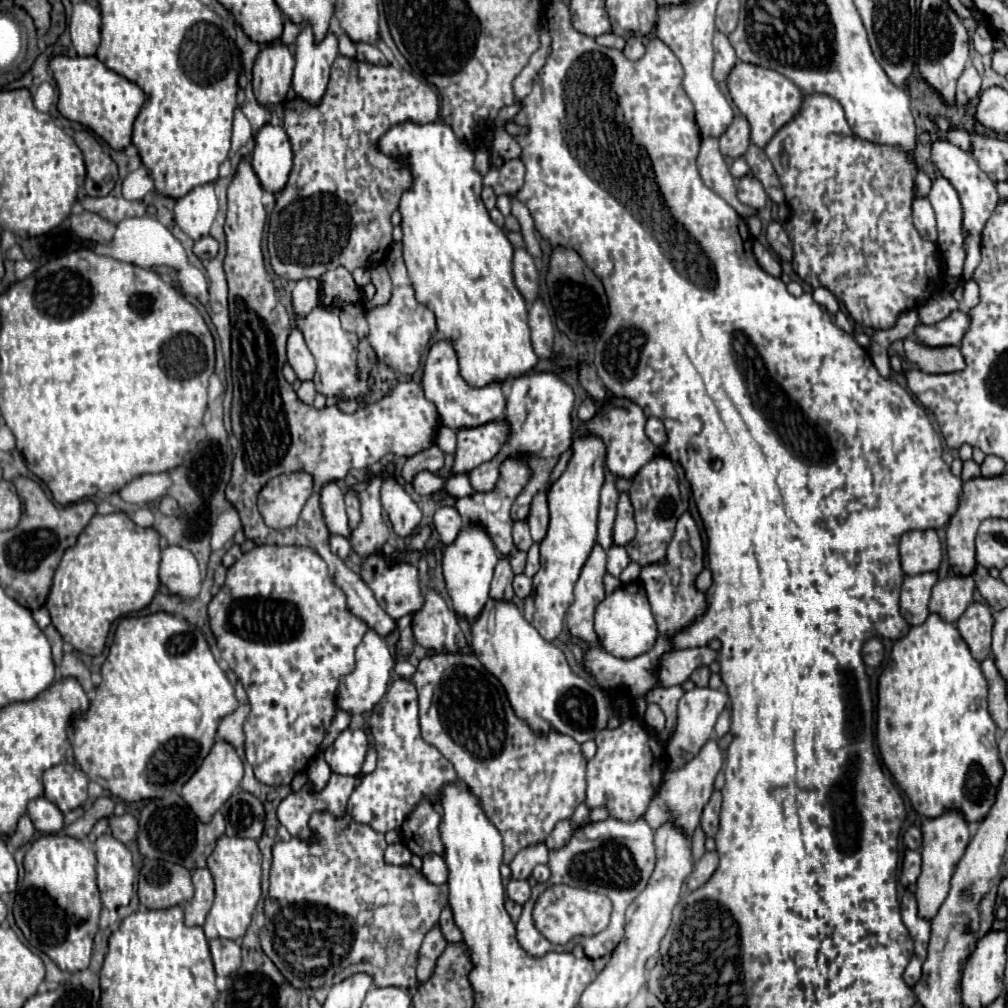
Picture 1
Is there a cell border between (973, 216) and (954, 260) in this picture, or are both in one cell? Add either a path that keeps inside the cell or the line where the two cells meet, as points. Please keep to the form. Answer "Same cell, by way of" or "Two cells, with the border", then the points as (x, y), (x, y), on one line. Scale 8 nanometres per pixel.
Two cells, with the border (938, 174), (946, 178), (956, 189), (963, 208), (963, 225), (967, 232), (965, 241), (967, 256), (960, 279)

